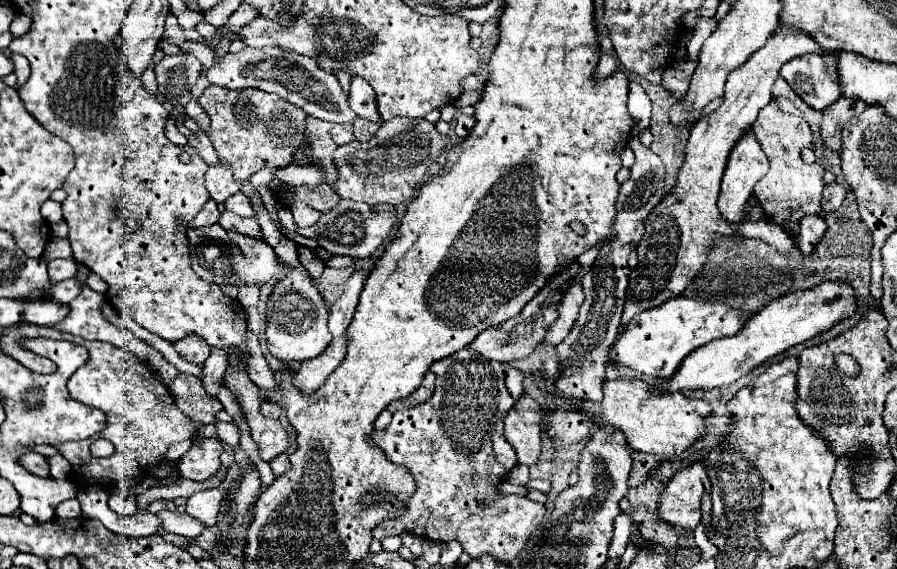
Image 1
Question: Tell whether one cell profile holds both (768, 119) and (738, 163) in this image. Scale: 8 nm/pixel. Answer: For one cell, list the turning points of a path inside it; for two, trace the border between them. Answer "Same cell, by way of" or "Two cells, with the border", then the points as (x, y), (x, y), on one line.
Two cells, with the border (752, 129), (758, 136), (758, 141), (761, 143), (761, 148), (769, 159), (770, 164), (767, 174), (755, 184), (753, 195)

